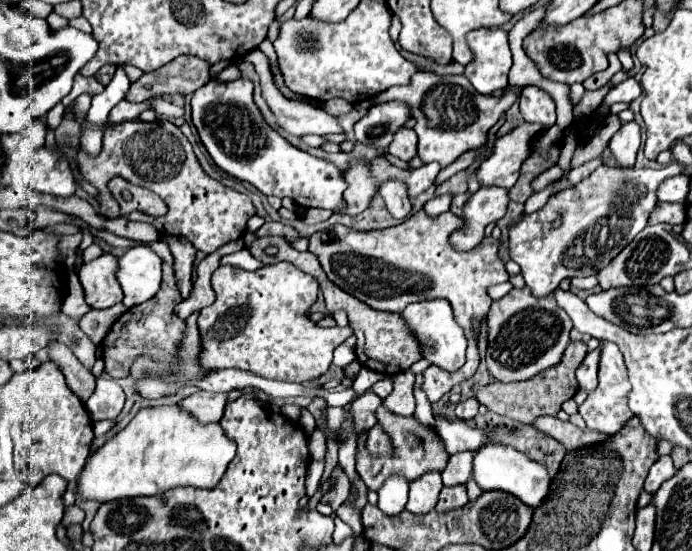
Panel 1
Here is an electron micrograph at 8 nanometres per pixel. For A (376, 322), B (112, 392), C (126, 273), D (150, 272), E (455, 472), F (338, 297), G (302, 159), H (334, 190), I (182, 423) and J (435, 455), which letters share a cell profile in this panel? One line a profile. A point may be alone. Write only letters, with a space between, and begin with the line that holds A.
A F
B
C D
E
G H
I
J

